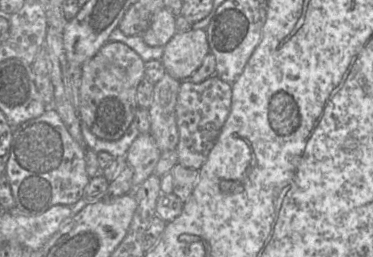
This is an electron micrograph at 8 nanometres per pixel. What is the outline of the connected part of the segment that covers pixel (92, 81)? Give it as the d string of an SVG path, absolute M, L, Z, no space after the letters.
M107 42L98 53L81 65L78 114L81 124L96 137L106 141L120 139L134 120L138 108L137 87L145 77L145 62L130 47Z

